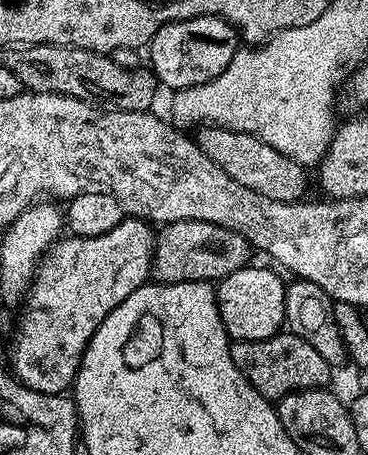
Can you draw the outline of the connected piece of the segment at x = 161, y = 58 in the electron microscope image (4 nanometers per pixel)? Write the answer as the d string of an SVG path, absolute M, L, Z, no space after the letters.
M197 16L160 26L160 30L156 30L148 45L148 64L158 77L159 85L166 87L167 84L174 88L170 90L181 90L219 76L228 66L228 62L232 62L239 47L240 40L236 29L226 20L221 20L218 16Z

